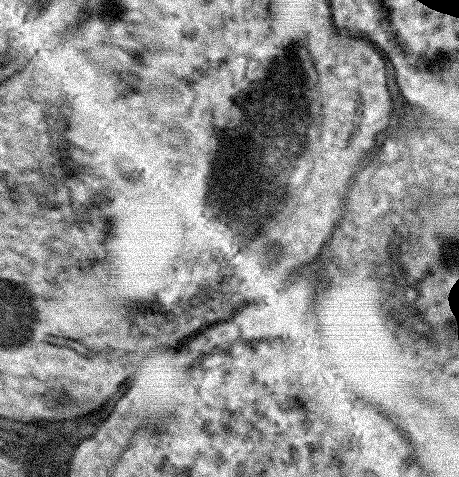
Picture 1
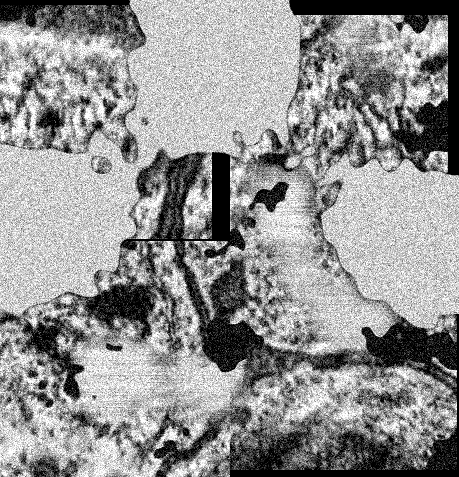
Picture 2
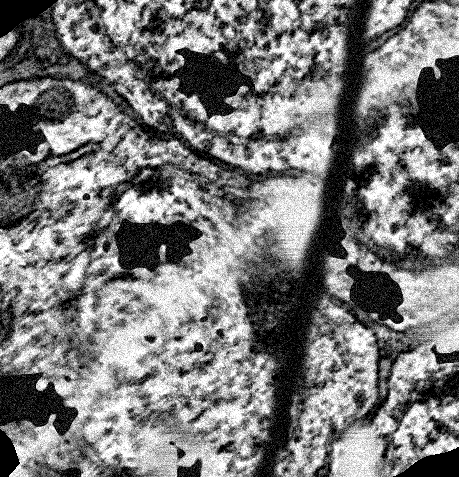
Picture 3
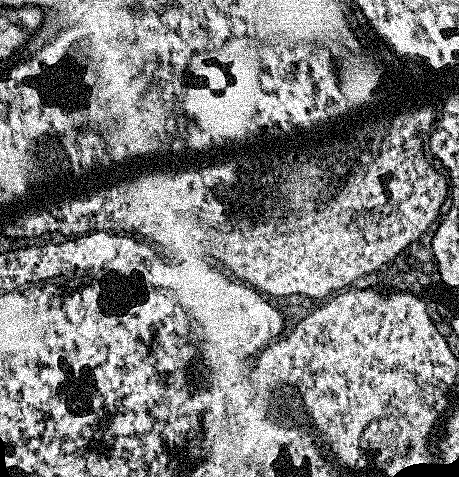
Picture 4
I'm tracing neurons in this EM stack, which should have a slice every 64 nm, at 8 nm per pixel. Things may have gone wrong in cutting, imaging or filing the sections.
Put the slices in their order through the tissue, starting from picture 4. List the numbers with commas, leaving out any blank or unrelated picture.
4, 2, 1, 3

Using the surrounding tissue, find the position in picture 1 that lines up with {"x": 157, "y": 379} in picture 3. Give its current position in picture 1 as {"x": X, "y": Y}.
{"x": 125, "y": 111}

